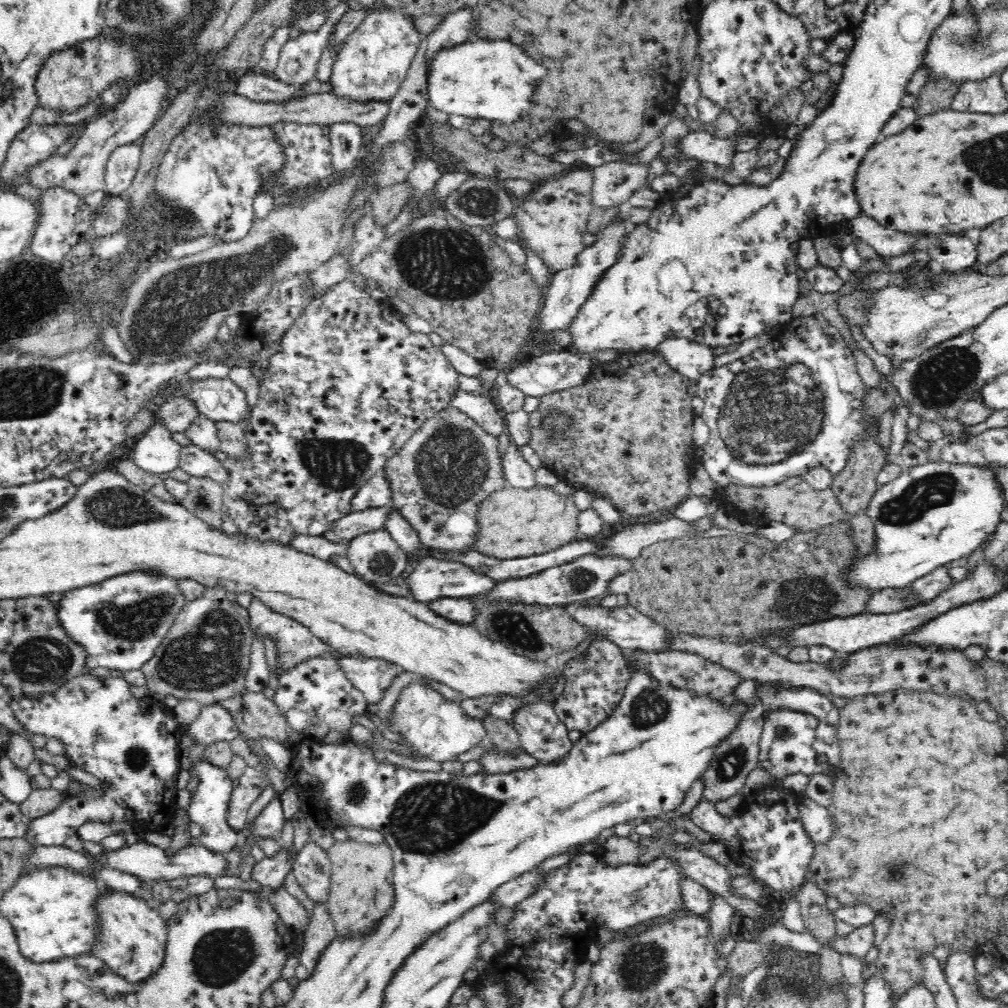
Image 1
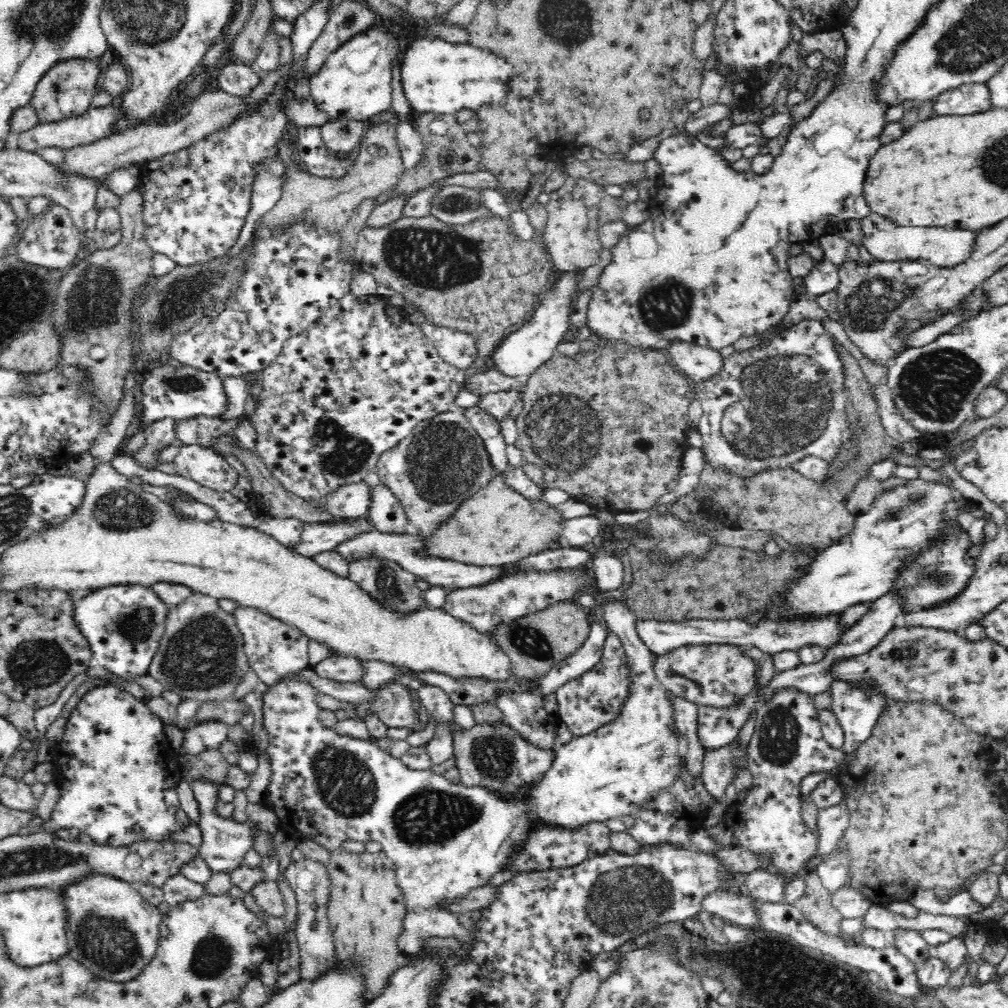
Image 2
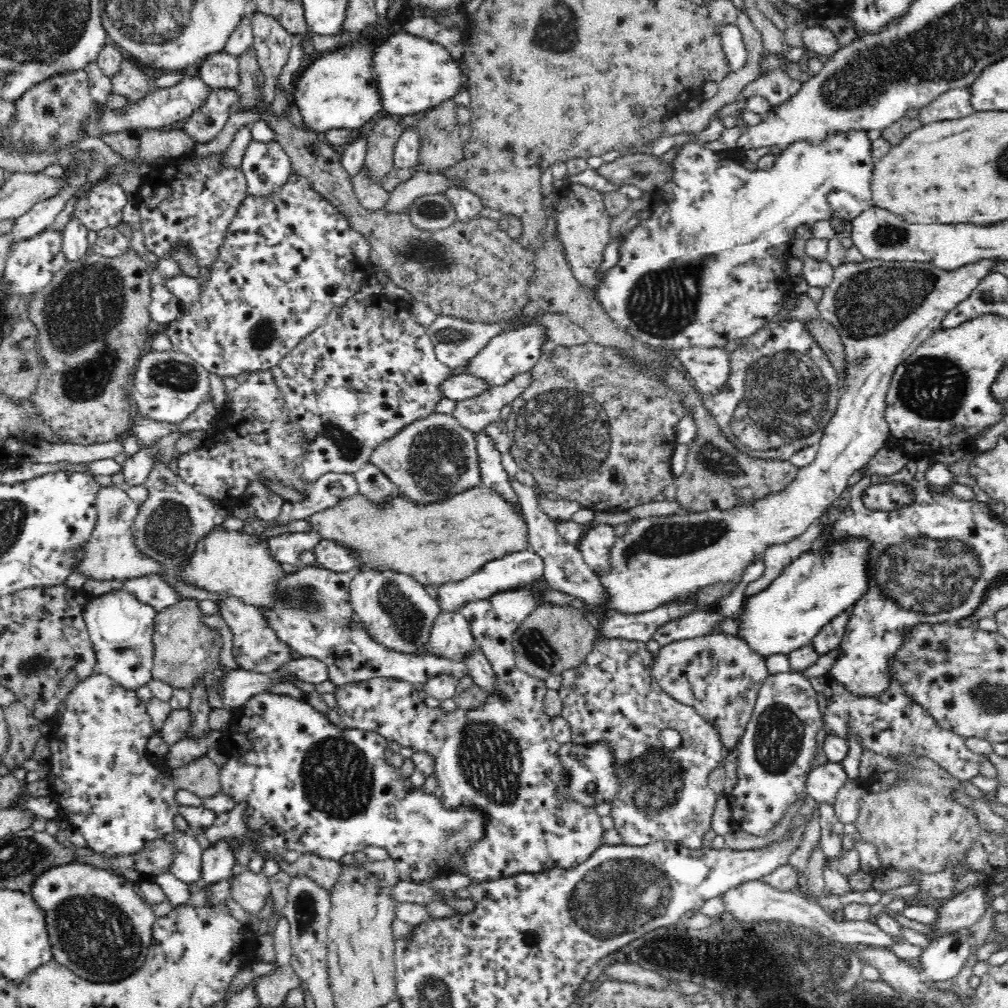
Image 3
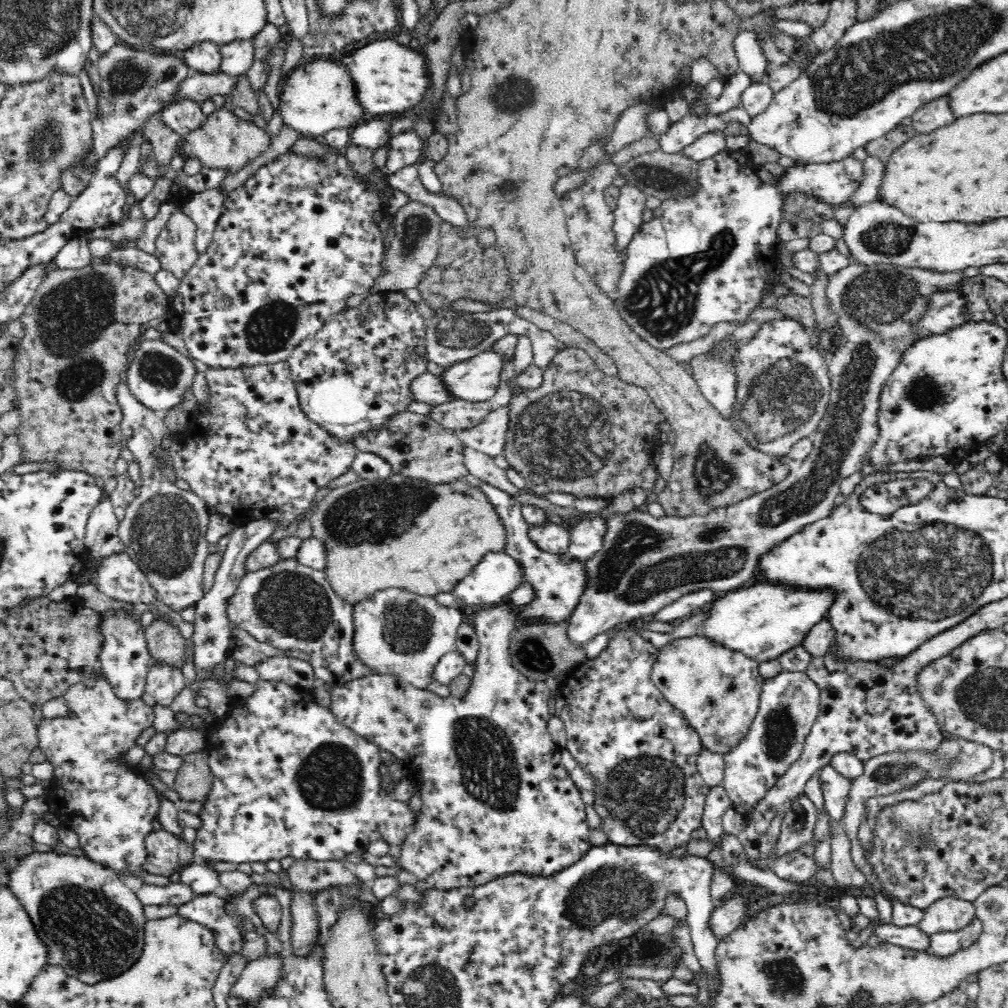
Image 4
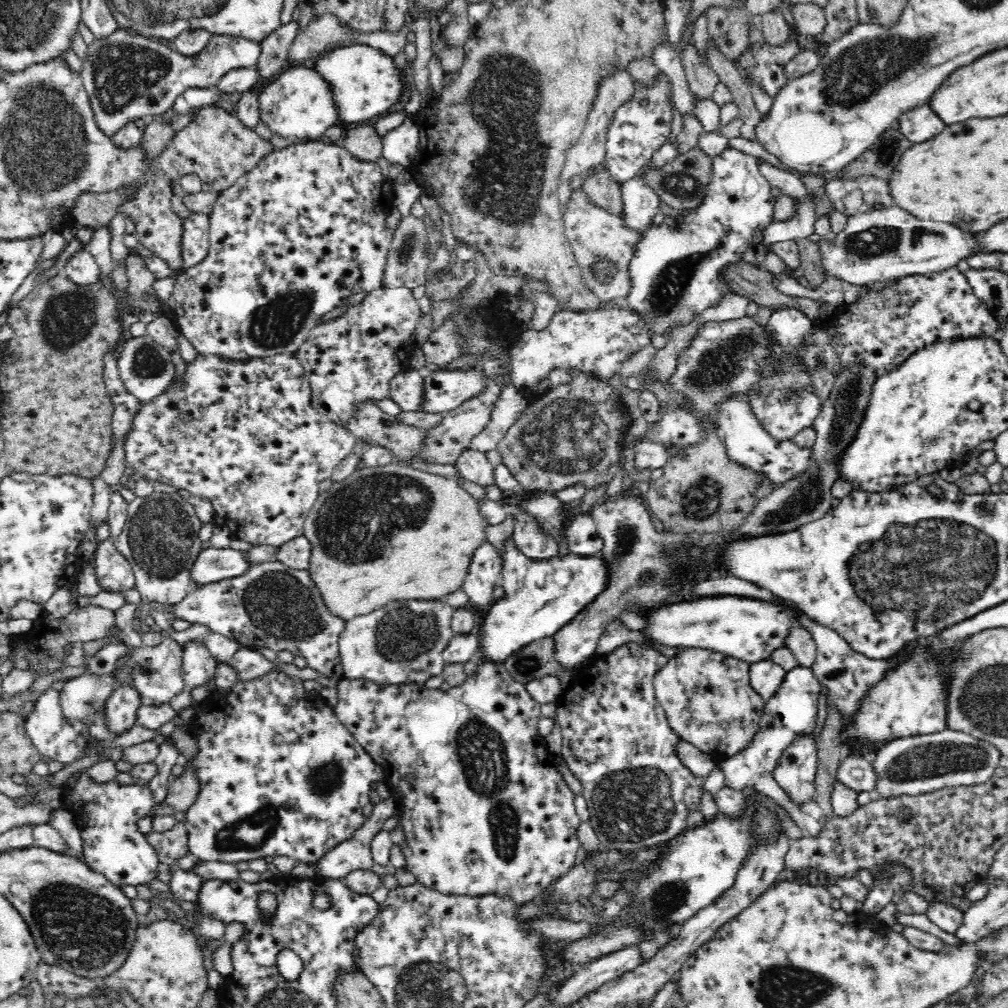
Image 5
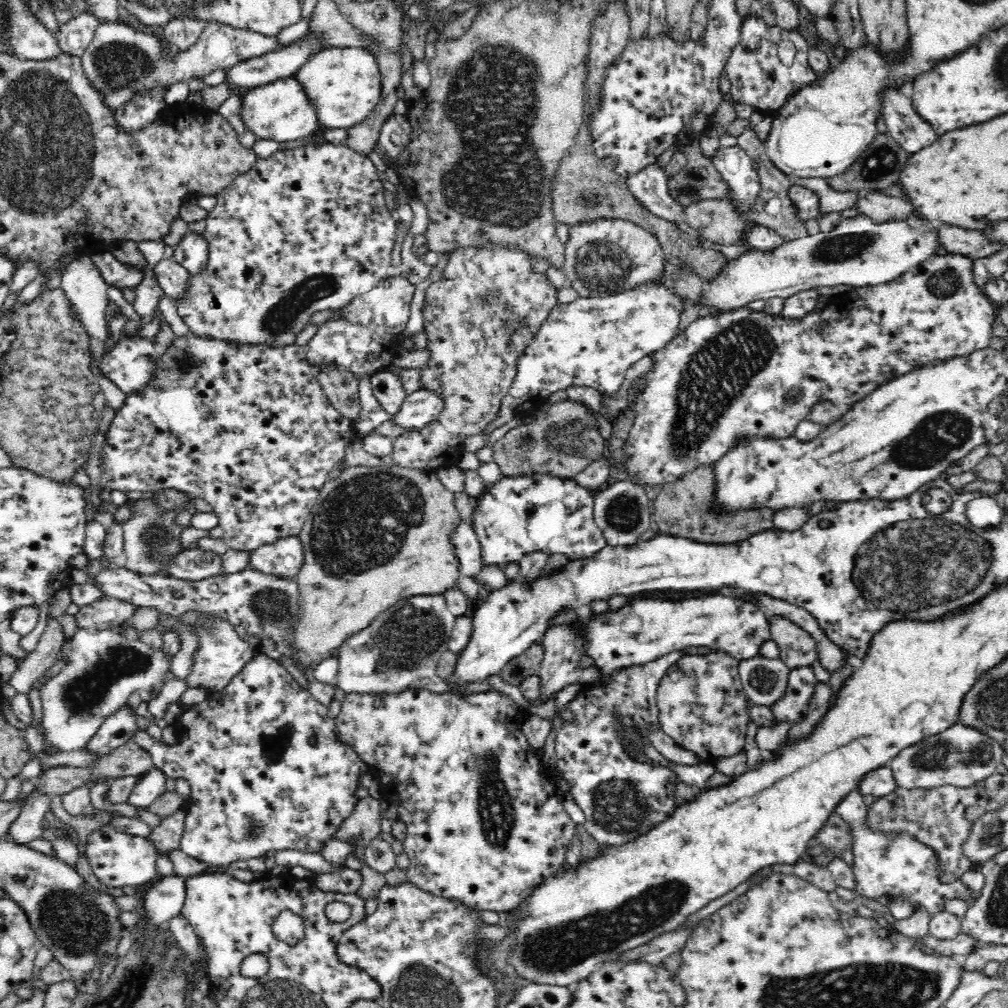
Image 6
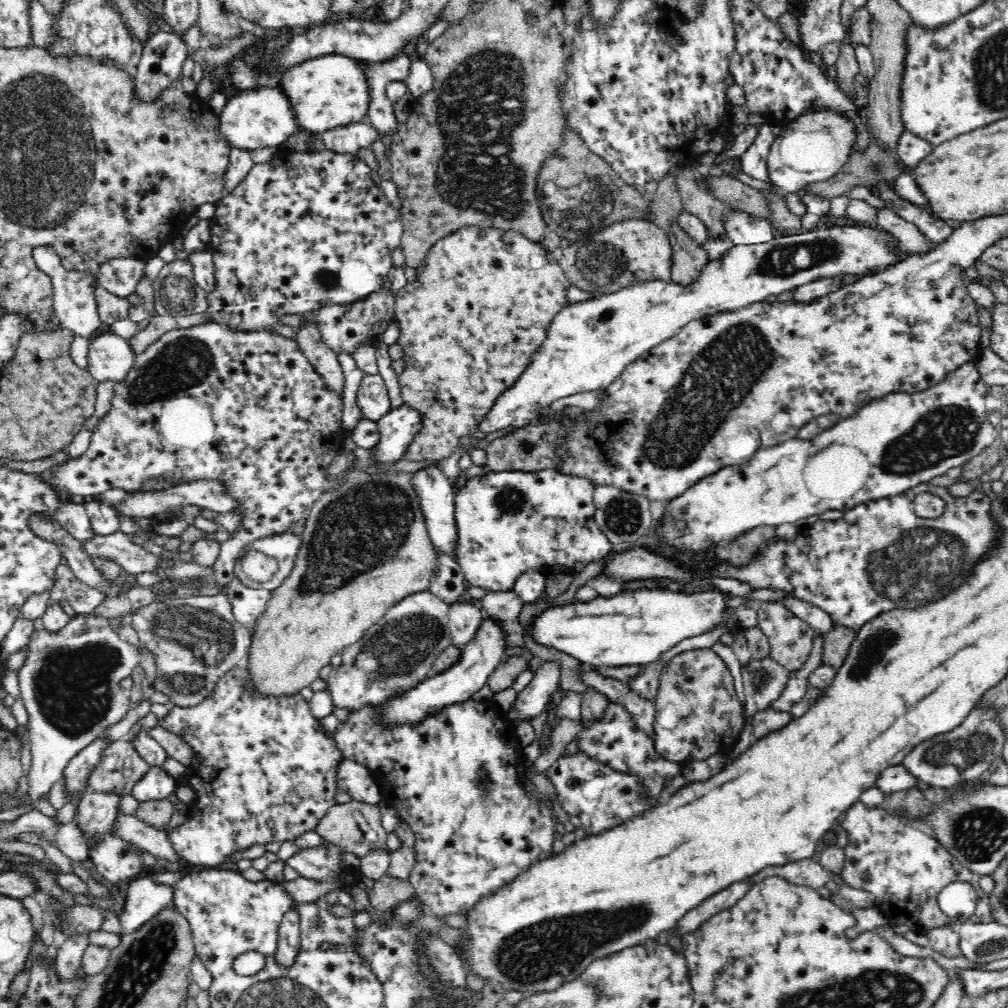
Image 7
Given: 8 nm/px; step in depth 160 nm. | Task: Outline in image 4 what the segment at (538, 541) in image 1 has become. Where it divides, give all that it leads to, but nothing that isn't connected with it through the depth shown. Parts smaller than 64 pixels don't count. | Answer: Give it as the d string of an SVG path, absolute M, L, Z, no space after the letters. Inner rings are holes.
M393 473L390 478L386 480L360 480L345 484L339 488L332 489L323 499L322 503L312 514L311 518L313 537L322 540L328 547L329 568L324 571L329 575L329 582L331 582L336 590L336 593L342 595L348 603L354 606L356 602L364 600L372 591L383 589L384 587L402 587L408 591L416 591L420 595L436 596L440 592L451 592L454 585L458 584L460 580L468 577L472 570L480 565L481 558L486 554L492 552L502 552L507 550L508 538L507 527L504 526L503 520L499 516L499 512L493 506L488 495L479 487L471 486L466 480L456 480L450 484L432 485L425 482L418 482L417 480L409 480Z

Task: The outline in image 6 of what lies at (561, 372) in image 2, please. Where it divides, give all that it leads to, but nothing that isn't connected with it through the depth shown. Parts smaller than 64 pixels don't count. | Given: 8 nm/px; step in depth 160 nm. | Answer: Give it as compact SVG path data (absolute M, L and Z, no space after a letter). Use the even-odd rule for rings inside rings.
M572 399L554 402L494 442L493 461L506 477L552 474L556 478L574 479L588 464L592 464L594 460L602 460L604 456L607 440L595 431L598 424L598 416L584 403Z

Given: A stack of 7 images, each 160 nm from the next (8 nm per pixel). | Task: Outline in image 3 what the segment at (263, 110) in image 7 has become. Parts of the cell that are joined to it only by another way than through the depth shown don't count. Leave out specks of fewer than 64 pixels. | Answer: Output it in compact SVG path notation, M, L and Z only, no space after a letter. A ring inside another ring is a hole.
M350 42L336 51L327 52L302 72L291 103L300 110L308 130L319 134L337 128L361 130L364 124L382 112L383 94L375 68L375 44Z

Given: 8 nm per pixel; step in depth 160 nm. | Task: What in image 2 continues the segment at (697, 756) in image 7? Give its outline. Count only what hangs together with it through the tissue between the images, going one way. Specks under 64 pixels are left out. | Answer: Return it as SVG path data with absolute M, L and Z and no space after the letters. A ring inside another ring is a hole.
M729 645L684 646L656 655L655 673L664 686L666 682L676 682L676 678L690 680L692 688L688 688L682 696L690 702L715 707L730 706L756 687L756 662L746 655L746 650Z

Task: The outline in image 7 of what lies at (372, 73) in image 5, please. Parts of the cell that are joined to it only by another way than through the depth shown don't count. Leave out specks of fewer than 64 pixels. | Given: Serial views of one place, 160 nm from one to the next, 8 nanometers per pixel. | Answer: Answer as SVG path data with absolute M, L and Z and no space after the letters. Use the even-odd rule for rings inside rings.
M326 54L284 72L280 78L294 105L294 113L302 129L321 133L332 128L348 126L356 122L367 121L368 108L373 100L373 89L363 64L356 58L342 54Z

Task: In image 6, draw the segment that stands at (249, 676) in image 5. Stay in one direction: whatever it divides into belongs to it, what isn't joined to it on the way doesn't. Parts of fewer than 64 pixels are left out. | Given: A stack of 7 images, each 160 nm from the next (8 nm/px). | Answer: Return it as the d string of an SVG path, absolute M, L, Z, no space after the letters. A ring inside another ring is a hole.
M188 612L184 616L180 616L178 621L186 621L186 623L196 625L196 631L201 639L201 650L196 654L194 670L192 670L192 674L188 678L184 678L188 688L202 687L207 688L209 692L221 691L257 655L251 645L242 641L236 631L226 622L219 620L219 618L207 618L207 616L197 616L195 612Z

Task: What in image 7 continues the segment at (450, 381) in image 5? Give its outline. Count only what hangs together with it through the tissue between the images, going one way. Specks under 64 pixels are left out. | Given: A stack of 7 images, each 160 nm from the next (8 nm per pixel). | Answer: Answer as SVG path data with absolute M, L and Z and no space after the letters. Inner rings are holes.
M408 403L394 408L377 420L380 441L372 448L373 460L380 464L401 460L408 443L422 430L424 413Z

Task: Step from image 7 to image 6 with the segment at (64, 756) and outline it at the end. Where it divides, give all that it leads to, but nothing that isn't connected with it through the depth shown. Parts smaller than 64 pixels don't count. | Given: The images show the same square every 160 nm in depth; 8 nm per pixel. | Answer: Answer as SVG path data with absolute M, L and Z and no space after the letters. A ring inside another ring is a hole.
M114 628L104 630L104 633L92 633L91 630L76 629L76 634L66 641L58 660L65 658L66 665L57 675L47 678L39 686L42 704L42 727L46 732L44 736L43 753L52 747L54 753L84 749L91 738L98 732L104 719L112 714L120 705L126 703L132 692L141 692L144 699L150 694L160 693L164 684L170 680L172 658L174 654L166 653L163 648L150 648L138 640L126 640L120 637ZM32 792L18 818L10 825L5 838L16 844L28 844L41 838L45 813L49 810L51 796Z

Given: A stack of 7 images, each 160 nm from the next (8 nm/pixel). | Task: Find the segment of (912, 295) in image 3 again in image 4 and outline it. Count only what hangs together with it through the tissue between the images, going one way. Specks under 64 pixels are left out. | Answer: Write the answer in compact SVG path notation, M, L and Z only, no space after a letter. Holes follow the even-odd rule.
M852 260L848 266L829 275L825 284L825 300L840 325L842 341L829 356L830 404L818 430L812 434L813 449L808 458L799 464L792 463L790 474L780 484L732 503L732 506L714 508L708 514L654 518L644 508L626 514L618 513L609 521L609 532L602 550L590 561L581 563L588 582L578 606L568 618L571 640L579 646L586 646L603 632L656 614L663 606L700 590L712 590L720 595L736 591L754 576L756 570L760 570L760 558L764 554L801 534L812 522L830 516L836 508L835 498L840 494L840 482L854 472L860 472L862 466L870 462L870 452L880 440L880 394L896 366L902 362L906 350L921 339L920 322L933 308L930 298L938 292L959 290L964 280L966 276L962 271L939 273L894 263L862 264Z

